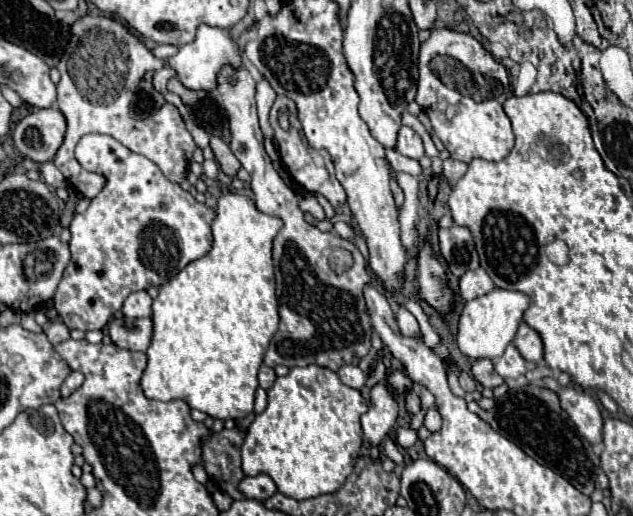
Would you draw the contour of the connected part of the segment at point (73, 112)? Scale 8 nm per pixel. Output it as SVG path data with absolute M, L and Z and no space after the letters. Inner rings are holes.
M84 16L82 20L74 22L70 44L80 46L66 54L58 64L62 76L58 84L58 108L64 114L68 128L62 146L54 156L56 168L82 196L94 198L104 186L104 176L84 170L74 158L74 148L84 134L96 132L108 134L132 152L146 156L164 172L168 180L180 184L188 176L188 166L192 162L196 144L186 130L178 108L166 102L158 110L158 116L148 116L146 120L132 120L128 116L130 96L132 90L136 90L140 76L144 76L146 70L162 68L164 62L148 52L148 48L138 42L138 38L134 38L120 22L104 16ZM110 48L116 52L110 54Z

